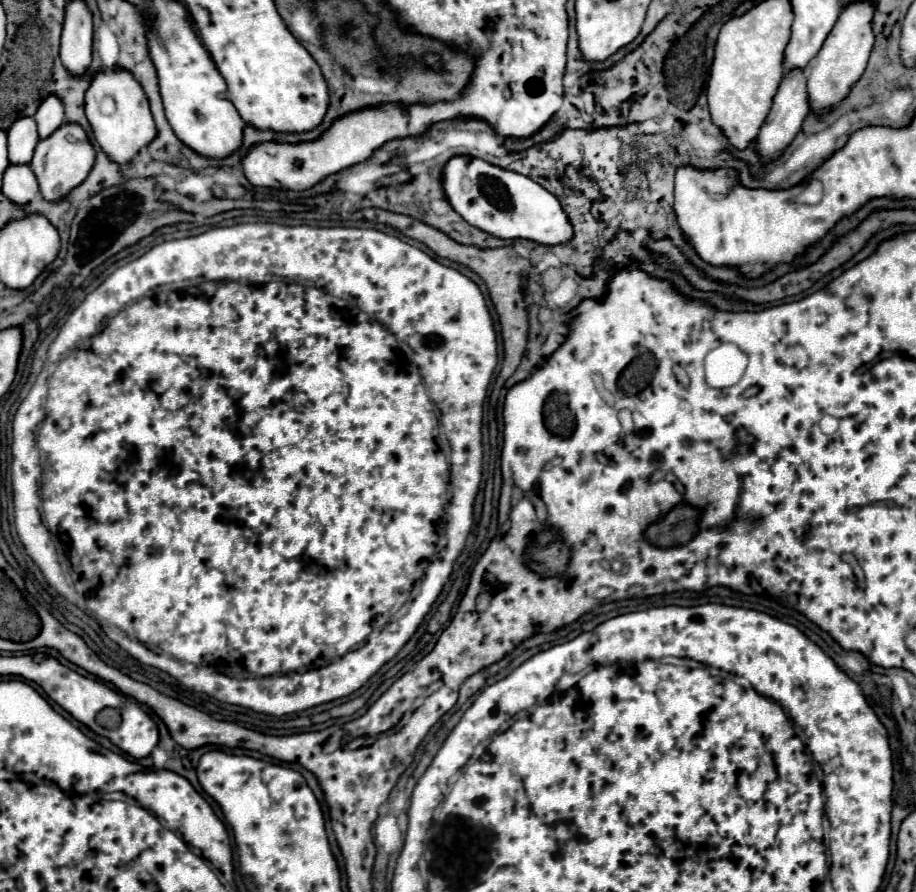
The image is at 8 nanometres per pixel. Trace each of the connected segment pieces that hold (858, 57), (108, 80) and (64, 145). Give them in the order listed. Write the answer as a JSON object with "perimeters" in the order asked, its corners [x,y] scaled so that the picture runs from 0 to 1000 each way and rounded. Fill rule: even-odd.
{"perimeters":[[[[943,1],[943,6],[926,6],[919,12],[915,26],[902,41],[895,59],[886,66],[880,80],[880,100],[884,109],[884,124],[902,124],[917,115],[930,100],[930,95],[941,86],[948,62],[952,57],[952,6]]],[[[135,77],[124,82],[109,80],[103,84],[100,95],[94,102],[94,131],[100,140],[100,149],[107,163],[114,167],[118,178],[129,185],[144,183],[146,176],[170,154],[162,111],[157,109],[153,95],[148,95],[148,89]]],[[[68,140],[66,145],[61,145],[61,149],[57,149],[57,154],[52,154],[52,158],[41,160],[33,187],[41,201],[46,221],[50,225],[61,228],[68,225],[81,210],[85,210],[96,198],[100,185],[103,185],[103,167],[92,145],[87,145],[87,140]]]]}

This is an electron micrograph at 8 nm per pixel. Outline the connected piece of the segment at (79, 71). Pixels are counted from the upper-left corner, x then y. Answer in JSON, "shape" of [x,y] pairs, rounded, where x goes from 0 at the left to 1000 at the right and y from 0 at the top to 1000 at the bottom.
{"shape":[[[74,1],[66,68],[79,86],[90,86],[100,71],[100,17],[92,1]]]}

